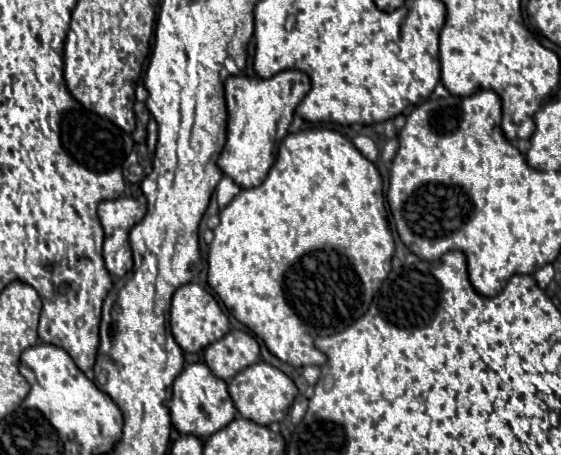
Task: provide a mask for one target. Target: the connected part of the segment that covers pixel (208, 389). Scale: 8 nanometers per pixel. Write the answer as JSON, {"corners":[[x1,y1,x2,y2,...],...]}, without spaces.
{"corners":[[190,364,186,366,180,376,174,380,174,396,168,404,172,414,172,424,180,434,192,434,196,438,208,438,226,424,230,424,236,416,234,402,228,394,226,382,220,380,210,372,206,364]]}

